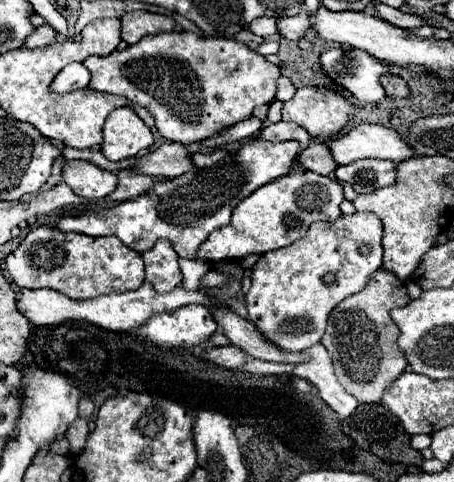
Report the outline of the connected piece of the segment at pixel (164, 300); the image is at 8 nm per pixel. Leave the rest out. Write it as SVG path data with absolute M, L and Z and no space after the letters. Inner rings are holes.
M229 262L225 268L219 268L219 270L223 270L225 274L231 276L231 284L213 290L213 296L209 296L207 292L201 292L201 290L187 292L181 286L177 286L169 294L159 294L159 292L155 292L155 288L151 284L145 284L145 282L137 290L123 292L123 294L99 296L99 298L93 298L93 300L71 300L71 298L65 298L61 292L55 292L55 290L21 290L19 296L17 296L17 310L31 324L37 324L37 326L55 326L55 324L61 324L65 320L87 320L87 322L101 326L105 330L127 332L127 330L135 330L141 324L145 324L145 320L149 320L149 316L153 316L153 314L171 312L175 308L181 308L185 304L195 304L195 302L203 304L207 308L215 308L217 304L227 304L229 298L239 296L241 294L243 268L237 262Z

